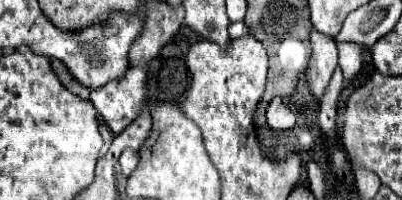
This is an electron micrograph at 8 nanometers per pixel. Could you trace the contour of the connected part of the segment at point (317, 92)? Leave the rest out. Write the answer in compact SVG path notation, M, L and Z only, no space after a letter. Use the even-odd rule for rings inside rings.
M313 31L311 33L311 47L313 47L313 53L311 53L305 77L307 77L311 93L319 101L331 81L335 67L337 67L337 45L333 39L323 37L321 33Z

